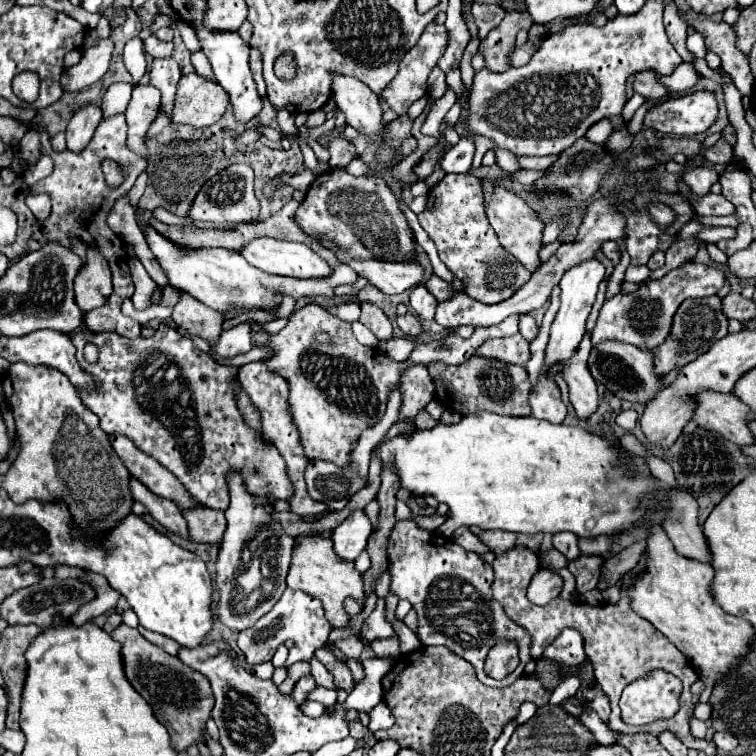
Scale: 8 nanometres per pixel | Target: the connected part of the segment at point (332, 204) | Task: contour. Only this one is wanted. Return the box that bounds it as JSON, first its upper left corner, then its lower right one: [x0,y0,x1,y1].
[296,167,416,261]

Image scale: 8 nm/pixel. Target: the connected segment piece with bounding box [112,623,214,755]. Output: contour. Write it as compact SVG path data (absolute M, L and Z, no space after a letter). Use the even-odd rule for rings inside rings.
M122 623L112 631L112 637L122 645L120 655L130 685L144 699L150 701L154 717L170 733L170 745L182 755L186 747L194 745L196 741L204 741L200 731L206 725L206 719L210 717L214 707L214 697L208 679L204 679L204 675L196 673L194 669L188 669L188 665L184 665L178 657L172 657L160 647L146 641L138 633L138 629L132 629Z

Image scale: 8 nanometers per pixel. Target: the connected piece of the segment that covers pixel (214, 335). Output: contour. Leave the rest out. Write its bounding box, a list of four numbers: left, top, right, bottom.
[172,293,224,345]

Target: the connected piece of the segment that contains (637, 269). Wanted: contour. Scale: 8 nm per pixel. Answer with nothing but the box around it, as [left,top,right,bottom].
[625,265,651,284]

